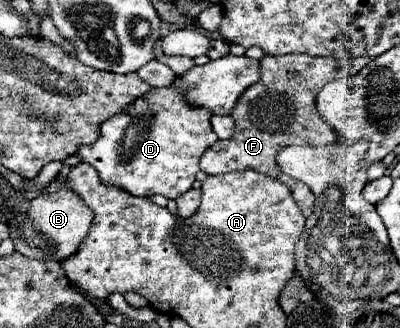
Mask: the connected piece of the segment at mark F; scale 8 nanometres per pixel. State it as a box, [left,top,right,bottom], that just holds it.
[201,54,369,216]

